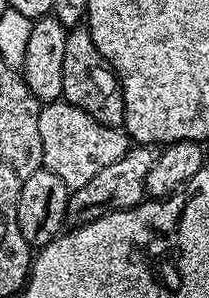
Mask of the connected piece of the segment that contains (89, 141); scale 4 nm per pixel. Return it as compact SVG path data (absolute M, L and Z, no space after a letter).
M63 99L53 100L41 107L38 134L42 134L43 167L48 168L50 174L58 174L58 178L62 178L62 182L66 182L66 186L70 190L86 186L86 182L90 182L90 178L94 178L94 174L99 174L105 166L110 166L110 162L118 162L118 158L122 158L122 154L126 154L126 150L130 146L130 137L123 127L106 126L102 122L90 118L90 114L86 114L86 110L78 110L78 106L69 104Z

